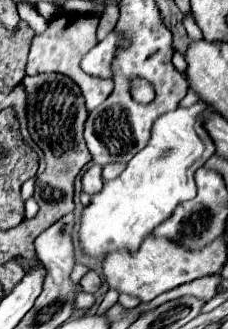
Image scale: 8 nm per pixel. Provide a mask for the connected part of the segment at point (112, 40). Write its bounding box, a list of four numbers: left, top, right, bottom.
[82,33,122,79]

